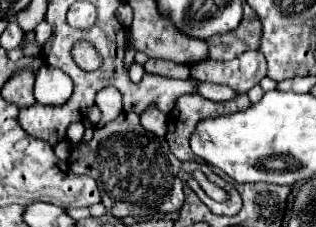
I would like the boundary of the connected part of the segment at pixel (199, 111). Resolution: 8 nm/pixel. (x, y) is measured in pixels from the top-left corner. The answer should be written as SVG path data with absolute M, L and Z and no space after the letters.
M183 94L169 114L169 126L167 126L169 148L179 160L197 160L197 156L189 148L189 136L195 130L197 122L209 116L233 114L249 104L251 102L247 94L237 94L229 102L211 102L207 98L201 98L199 94Z

